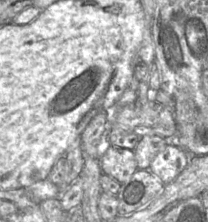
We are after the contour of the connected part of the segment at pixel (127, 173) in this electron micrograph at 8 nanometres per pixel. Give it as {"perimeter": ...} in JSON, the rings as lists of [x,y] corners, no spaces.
{"perimeter":[[[111,145],[103,147],[100,163],[102,172],[121,184],[128,181],[138,169],[134,149],[130,150]]]}

